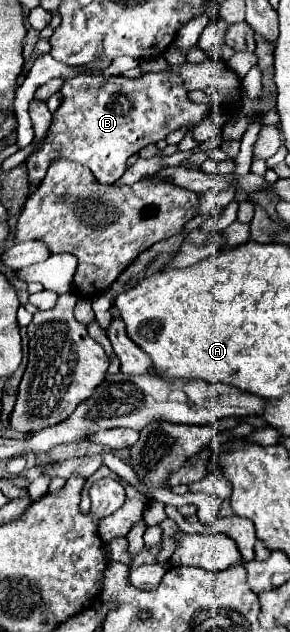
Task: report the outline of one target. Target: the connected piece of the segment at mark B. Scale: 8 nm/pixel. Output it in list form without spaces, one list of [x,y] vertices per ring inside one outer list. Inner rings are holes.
[[[206,59],[202,63],[184,63],[178,67],[170,65],[166,71],[142,73],[140,77],[134,77],[134,79],[128,79],[122,75],[102,77],[102,75],[80,73],[62,85],[60,93],[64,95],[64,101],[52,117],[48,139],[44,141],[42,149],[36,151],[34,155],[30,155],[26,161],[30,185],[38,185],[44,179],[50,163],[60,157],[86,165],[100,183],[116,183],[122,177],[122,173],[126,171],[126,161],[132,153],[138,153],[148,143],[158,143],[158,141],[166,139],[168,133],[172,133],[176,129],[192,131],[206,115],[210,115],[214,111],[214,107],[218,107],[218,111],[234,111],[238,91],[240,91],[240,77],[224,63],[218,63],[212,59]],[[194,89],[204,91],[204,95],[212,97],[214,103],[202,103],[202,105],[192,103],[188,99],[188,91],[194,91]]]

